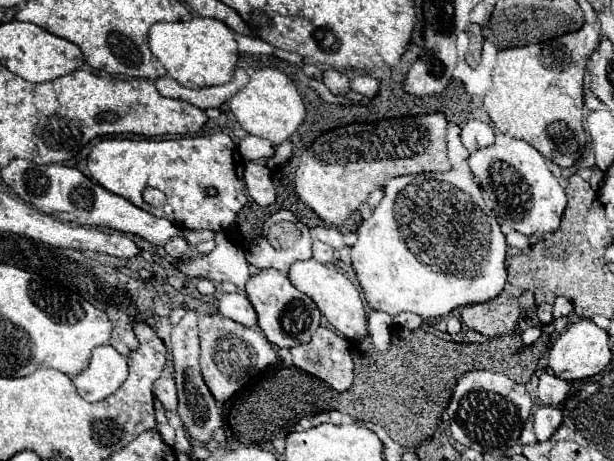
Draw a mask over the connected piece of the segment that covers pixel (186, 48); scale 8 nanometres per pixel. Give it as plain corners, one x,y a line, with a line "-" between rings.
202,16
186,22
156,22
150,28
150,48
154,56
158,56
158,60
166,66
168,74
188,88
228,82
238,60
234,32
224,22

